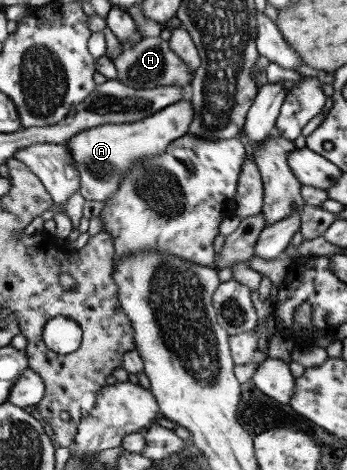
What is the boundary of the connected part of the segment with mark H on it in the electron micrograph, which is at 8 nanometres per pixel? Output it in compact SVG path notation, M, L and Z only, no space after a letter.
M144 37L133 46L124 48L114 61L118 78L123 84L137 90L154 89L161 86L185 86L192 81L192 72L171 50L169 41L159 37Z

